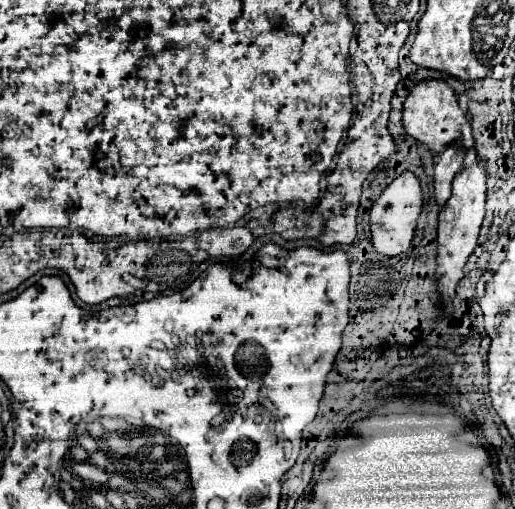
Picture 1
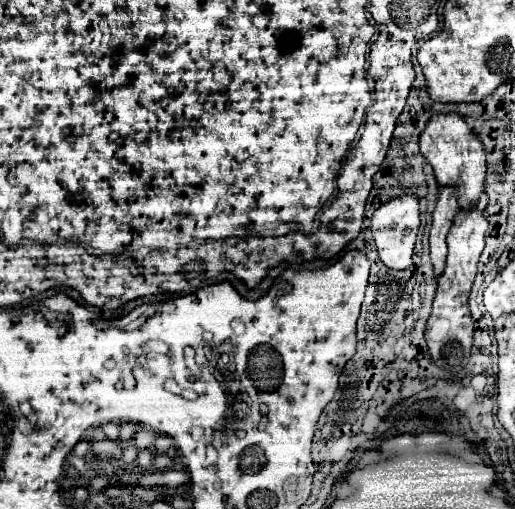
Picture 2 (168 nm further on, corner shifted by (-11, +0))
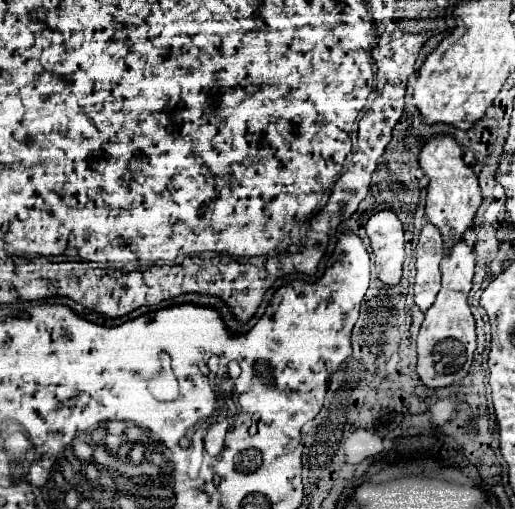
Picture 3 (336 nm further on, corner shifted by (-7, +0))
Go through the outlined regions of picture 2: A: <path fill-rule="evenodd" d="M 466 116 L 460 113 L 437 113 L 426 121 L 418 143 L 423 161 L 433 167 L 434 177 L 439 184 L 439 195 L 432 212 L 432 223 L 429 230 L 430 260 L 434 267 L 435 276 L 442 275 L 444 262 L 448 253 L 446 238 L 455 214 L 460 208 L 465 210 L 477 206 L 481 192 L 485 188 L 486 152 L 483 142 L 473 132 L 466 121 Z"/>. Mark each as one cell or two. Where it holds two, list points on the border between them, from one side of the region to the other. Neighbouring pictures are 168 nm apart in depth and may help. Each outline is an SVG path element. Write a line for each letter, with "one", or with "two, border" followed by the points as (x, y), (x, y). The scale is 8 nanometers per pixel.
A: two, border (440, 186), (442, 184), (449, 184), (455, 190), (459, 208)

